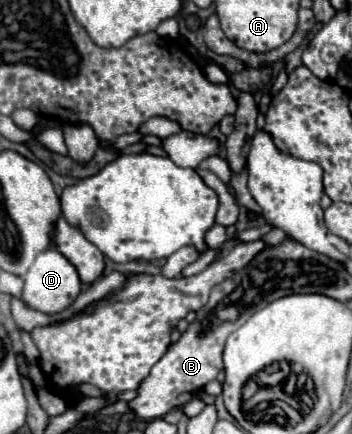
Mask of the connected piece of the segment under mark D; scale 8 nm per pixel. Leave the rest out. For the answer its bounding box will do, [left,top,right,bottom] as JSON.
[23,250,81,314]

